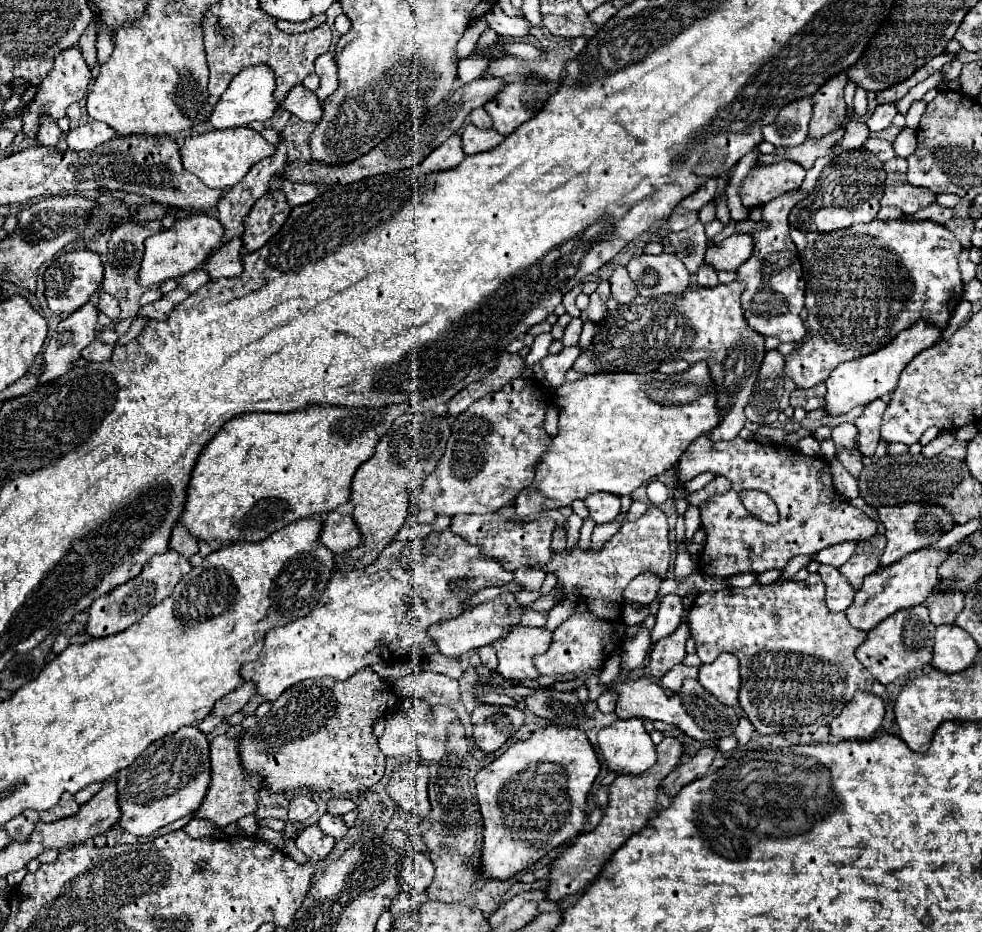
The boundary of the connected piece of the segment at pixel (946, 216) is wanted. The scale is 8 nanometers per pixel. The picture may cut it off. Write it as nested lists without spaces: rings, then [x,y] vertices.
[[[930,204],[922,210],[918,210],[914,216],[902,216],[902,220],[906,222],[916,222],[916,220],[930,220],[930,222],[938,222],[938,224],[944,224],[952,218],[952,210],[950,208],[940,208],[936,204]]]

